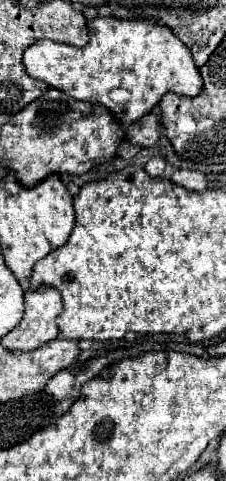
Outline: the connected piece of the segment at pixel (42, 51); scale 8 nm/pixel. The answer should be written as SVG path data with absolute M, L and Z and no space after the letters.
M96 16L94 20L88 22L88 32L90 40L84 48L76 46L66 46L54 40L36 40L26 52L24 52L24 68L30 76L46 82L52 88L58 88L66 92L68 96L76 100L86 100L86 102L100 102L104 104L112 114L118 116L122 124L130 124L150 110L158 106L162 96L166 92L178 92L186 96L196 96L202 90L202 76L198 66L194 64L190 48L170 32L168 26L154 24L150 20L122 20L114 16Z

